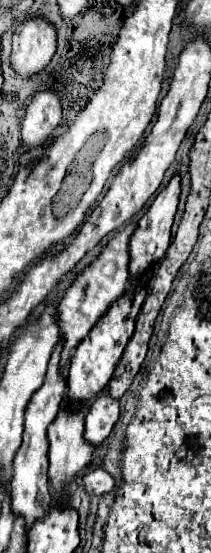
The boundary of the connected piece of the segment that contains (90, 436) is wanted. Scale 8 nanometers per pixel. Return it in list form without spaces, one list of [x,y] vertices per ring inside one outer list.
[[[100,393],[96,401],[88,407],[84,439],[92,447],[102,445],[108,439],[116,421],[118,421],[118,401],[108,399],[106,393]]]

